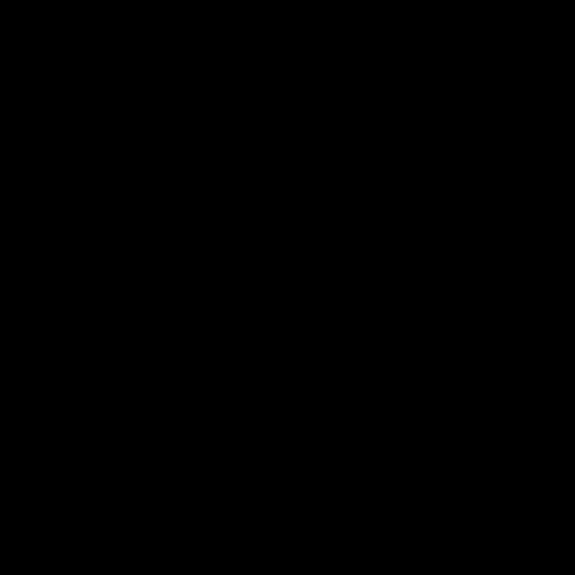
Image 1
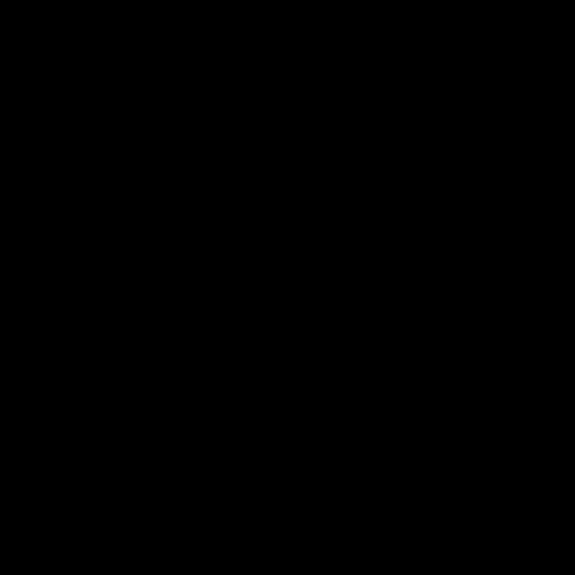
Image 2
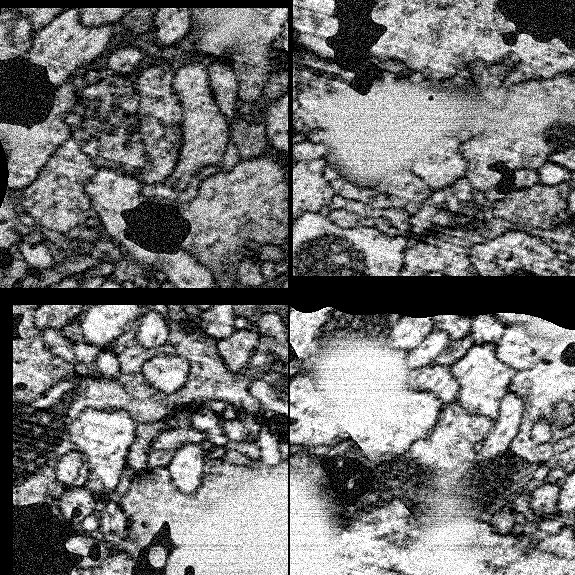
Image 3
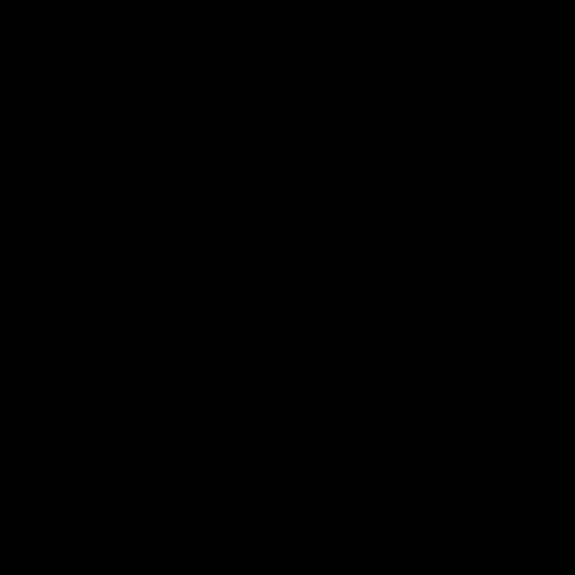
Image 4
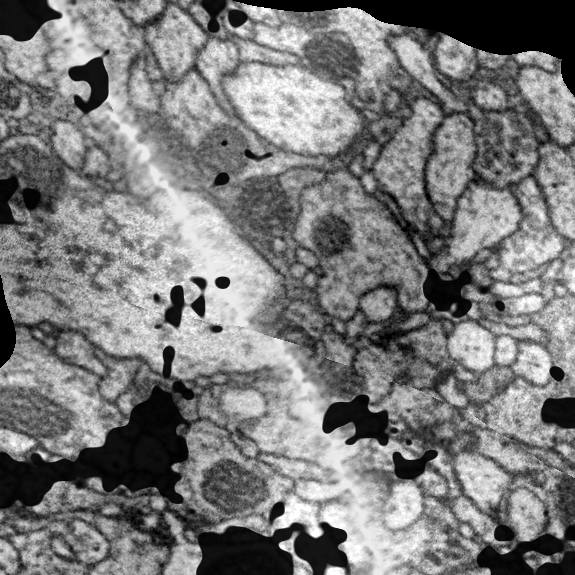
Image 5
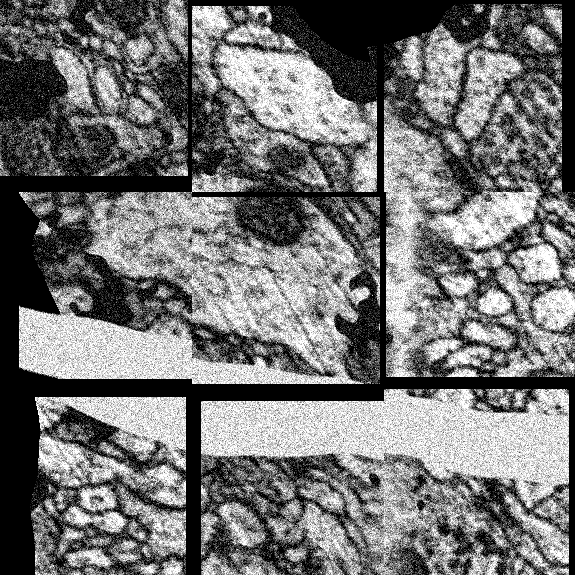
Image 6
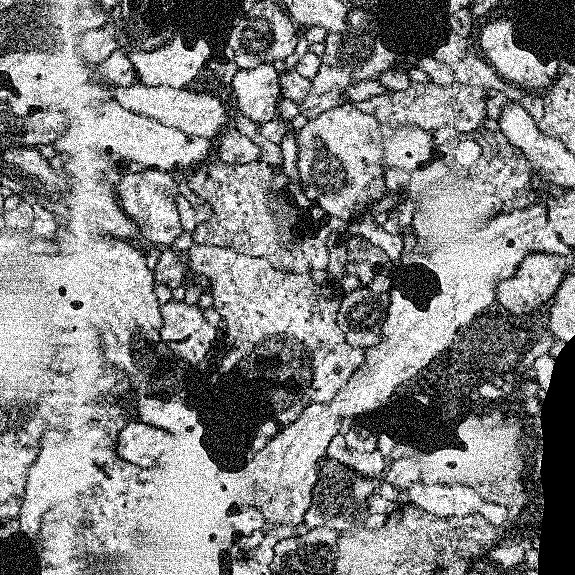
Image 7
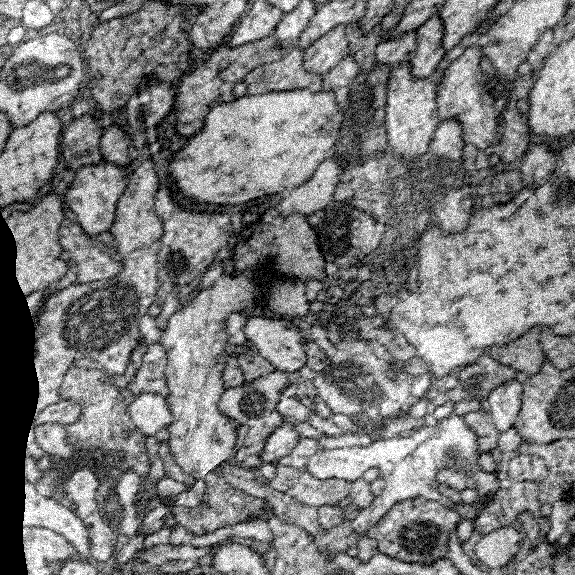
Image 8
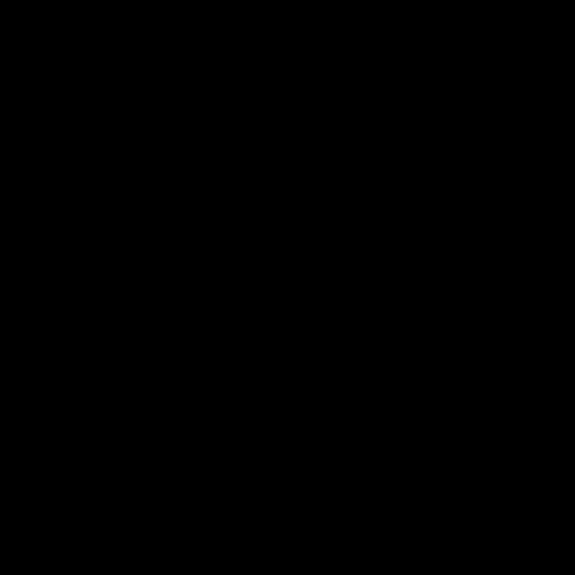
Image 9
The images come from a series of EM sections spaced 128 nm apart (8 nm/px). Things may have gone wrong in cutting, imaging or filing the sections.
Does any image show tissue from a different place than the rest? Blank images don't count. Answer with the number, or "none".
7

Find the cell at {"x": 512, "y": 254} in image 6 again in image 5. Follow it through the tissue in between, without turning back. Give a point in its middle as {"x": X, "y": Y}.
{"x": 469, "y": 344}

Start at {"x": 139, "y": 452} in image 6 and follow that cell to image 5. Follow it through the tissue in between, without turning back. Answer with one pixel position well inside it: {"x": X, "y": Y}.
{"x": 74, "y": 350}

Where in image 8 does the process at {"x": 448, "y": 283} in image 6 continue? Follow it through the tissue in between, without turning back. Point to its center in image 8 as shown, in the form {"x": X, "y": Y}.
{"x": 277, "y": 341}

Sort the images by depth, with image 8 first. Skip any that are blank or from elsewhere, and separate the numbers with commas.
8, 5, 3, 6

